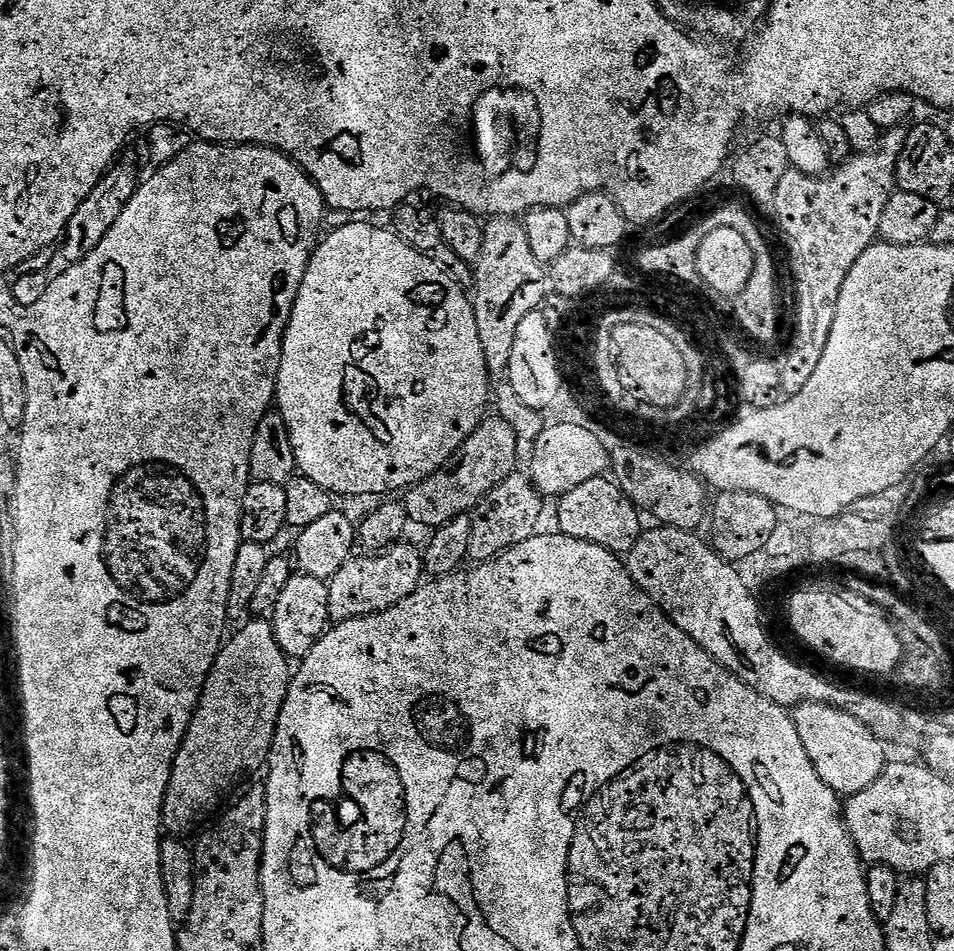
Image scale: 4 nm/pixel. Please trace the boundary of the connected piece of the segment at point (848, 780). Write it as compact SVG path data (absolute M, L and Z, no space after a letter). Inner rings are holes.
M801 705L795 709L794 719L798 738L802 738L802 746L806 746L806 754L810 754L810 762L814 762L814 770L818 770L818 778L822 778L822 782L826 782L826 786L830 786L830 790L834 790L837 796L841 798L857 796L859 793L856 788L866 792L868 789L864 784L872 787L868 780L872 780L872 776L878 776L876 772L879 772L882 777L885 775L886 768L880 765L880 752L884 748L876 748L880 740L867 726L857 718L852 718L845 710L826 705Z

